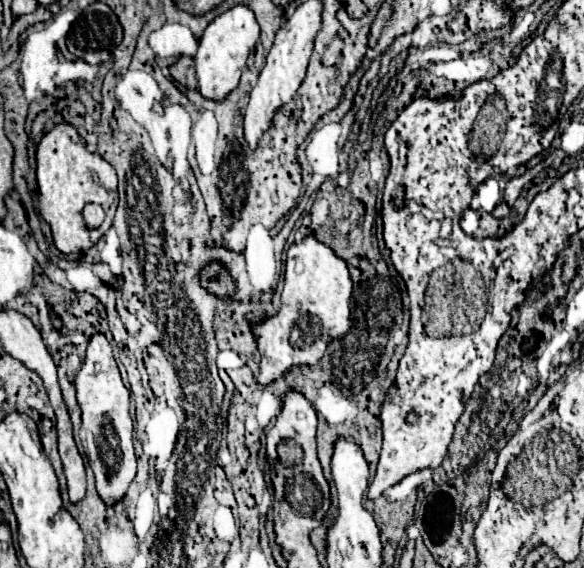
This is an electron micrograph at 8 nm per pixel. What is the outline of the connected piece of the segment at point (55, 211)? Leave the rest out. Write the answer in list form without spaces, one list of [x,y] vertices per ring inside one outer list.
[[[56,124],[50,132],[46,132],[36,148],[36,180],[38,180],[38,210],[42,218],[52,228],[54,244],[60,252],[70,254],[78,250],[88,250],[102,238],[102,230],[86,228],[82,220],[82,208],[88,202],[96,202],[108,212],[108,222],[112,220],[112,212],[118,208],[118,190],[116,190],[116,170],[100,156],[86,150],[84,140],[78,130],[68,124]]]

